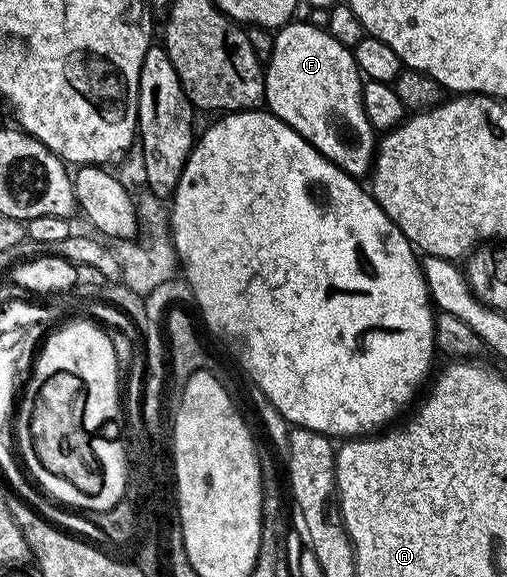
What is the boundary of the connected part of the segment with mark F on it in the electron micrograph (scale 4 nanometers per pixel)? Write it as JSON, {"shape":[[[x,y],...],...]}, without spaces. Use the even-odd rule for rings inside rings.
{"shape":[[[290,22],[276,29],[273,37],[274,46],[270,58],[264,65],[265,98],[264,107],[273,115],[291,126],[302,138],[319,150],[335,166],[339,166],[348,176],[354,178],[368,177],[373,166],[375,155],[375,130],[367,122],[363,110],[361,85],[363,77],[353,57],[353,49],[335,42],[324,27],[313,24]]]}

